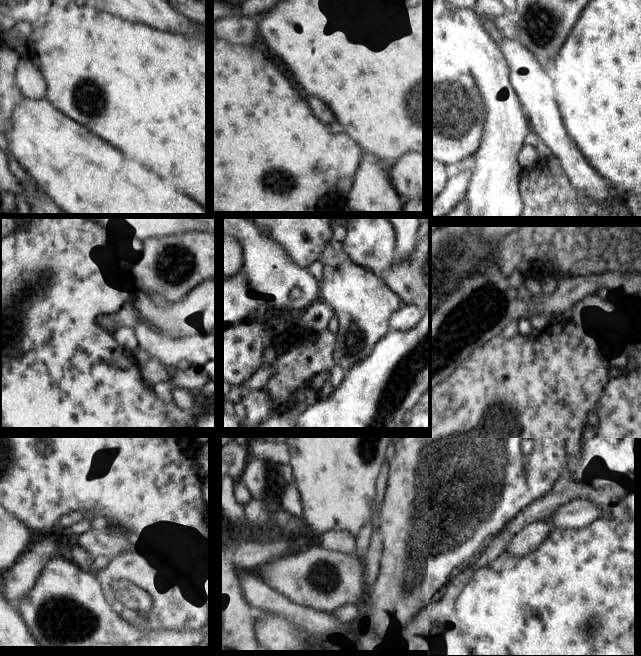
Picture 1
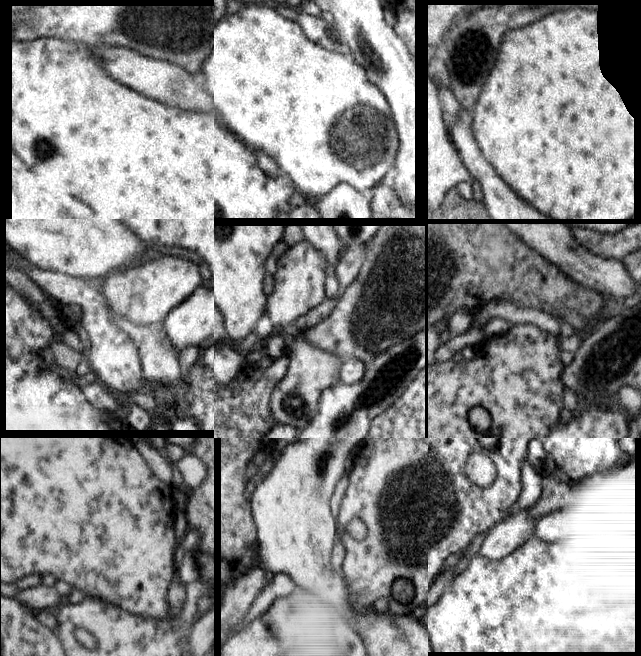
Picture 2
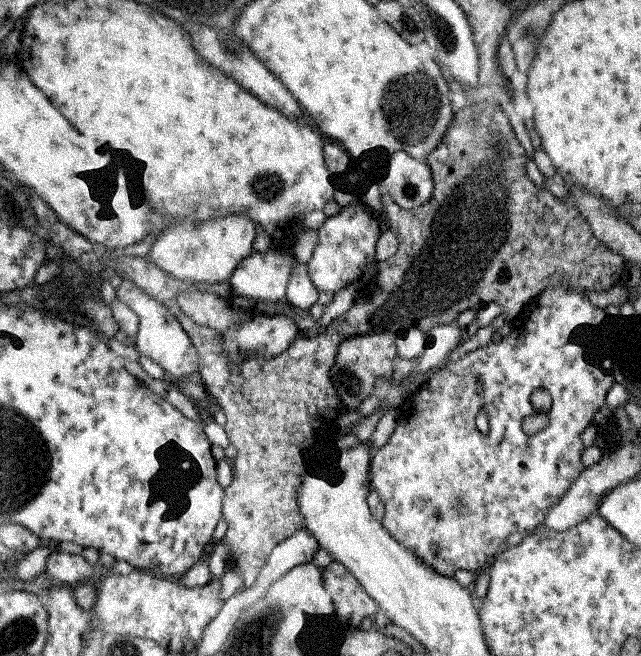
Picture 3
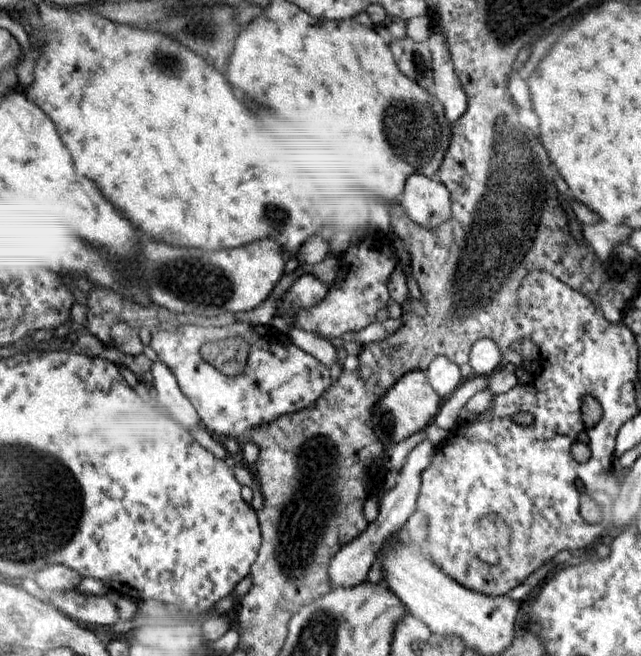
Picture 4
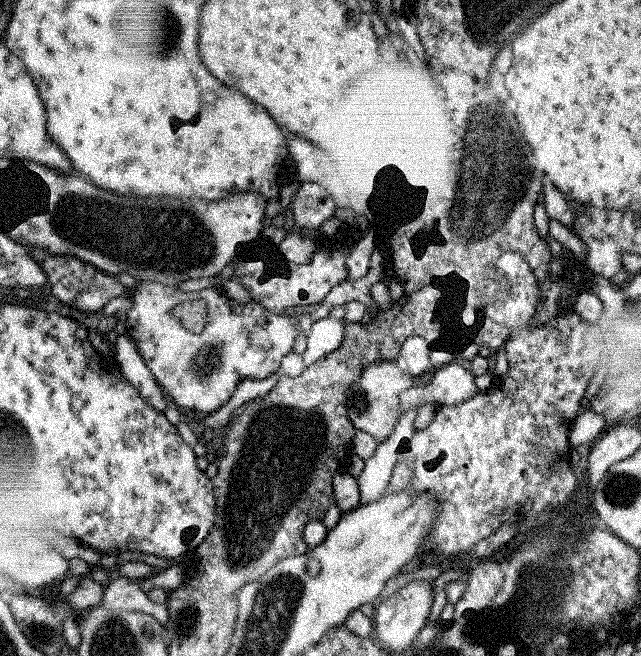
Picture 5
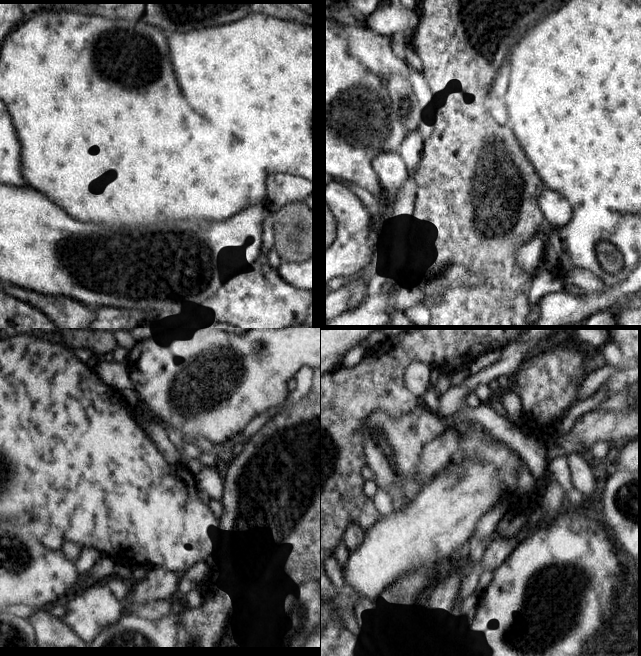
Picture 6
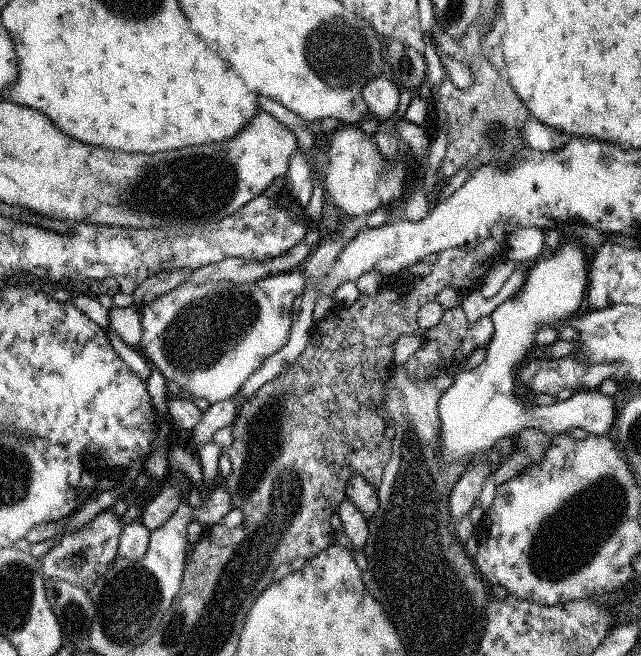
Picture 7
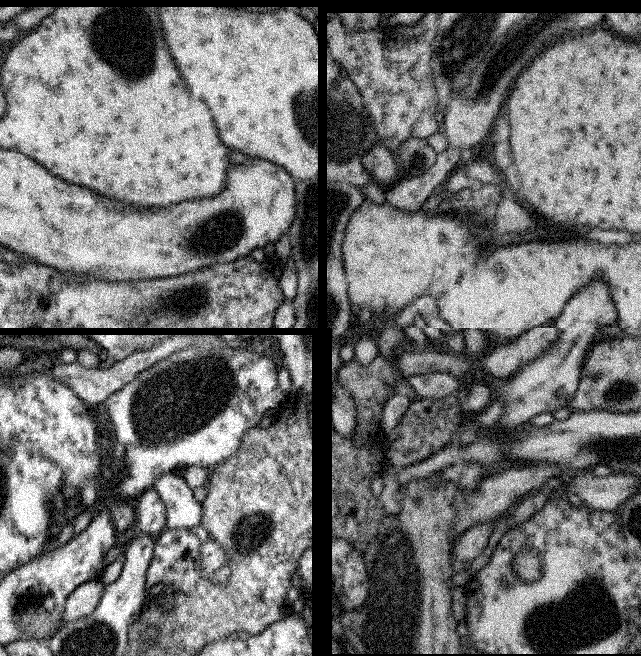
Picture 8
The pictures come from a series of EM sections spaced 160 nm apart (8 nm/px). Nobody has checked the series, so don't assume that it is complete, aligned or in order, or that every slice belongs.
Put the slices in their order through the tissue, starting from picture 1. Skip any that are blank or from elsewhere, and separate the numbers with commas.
1, 2, 3, 4, 5, 6, 7, 8

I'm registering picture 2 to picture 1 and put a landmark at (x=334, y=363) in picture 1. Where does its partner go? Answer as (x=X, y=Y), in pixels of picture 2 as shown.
(x=273, y=411)

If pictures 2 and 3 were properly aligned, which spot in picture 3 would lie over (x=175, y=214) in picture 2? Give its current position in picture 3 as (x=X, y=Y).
(x=217, y=175)

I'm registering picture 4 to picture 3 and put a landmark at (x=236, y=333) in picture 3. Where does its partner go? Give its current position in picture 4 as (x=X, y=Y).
(x=266, y=368)

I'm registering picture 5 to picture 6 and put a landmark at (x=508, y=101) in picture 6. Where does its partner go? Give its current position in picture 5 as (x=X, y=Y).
(x=504, y=90)

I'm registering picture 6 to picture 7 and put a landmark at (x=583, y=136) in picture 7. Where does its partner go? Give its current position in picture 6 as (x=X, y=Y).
(x=582, y=198)

